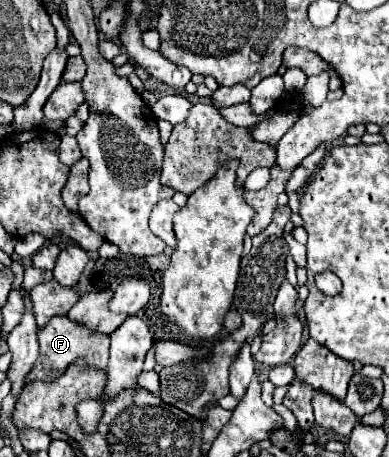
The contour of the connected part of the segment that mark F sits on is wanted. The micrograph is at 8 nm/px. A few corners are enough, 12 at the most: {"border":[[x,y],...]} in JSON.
{"border":[[67,316],[37,330],[39,358],[27,382],[53,382],[85,360],[105,370],[109,336]]}

